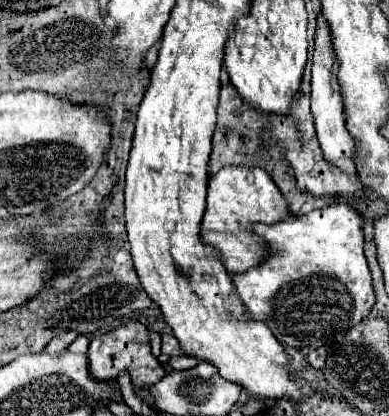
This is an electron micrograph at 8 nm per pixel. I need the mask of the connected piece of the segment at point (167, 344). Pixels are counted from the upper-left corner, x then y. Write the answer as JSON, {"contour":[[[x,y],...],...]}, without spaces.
{"contour":[[[162,335],[162,353],[166,353],[166,355],[182,355],[184,351],[180,349],[180,343],[176,341],[174,335]]]}

